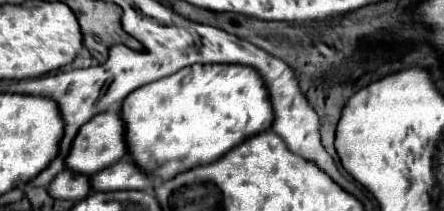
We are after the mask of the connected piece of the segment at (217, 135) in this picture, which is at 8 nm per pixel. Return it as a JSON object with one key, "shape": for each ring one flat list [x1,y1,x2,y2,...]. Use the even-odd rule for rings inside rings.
{"shape":[[192,65,172,77,144,85,122,105,128,121,128,149,150,177,168,179,184,169,212,163,252,135,272,127,270,93,248,65]]}

